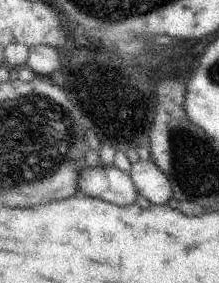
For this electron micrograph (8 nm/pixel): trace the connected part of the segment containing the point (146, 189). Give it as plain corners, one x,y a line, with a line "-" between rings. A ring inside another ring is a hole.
149,160
132,161
129,172
139,195
143,195
151,206
167,204
173,195
171,184
155,163

